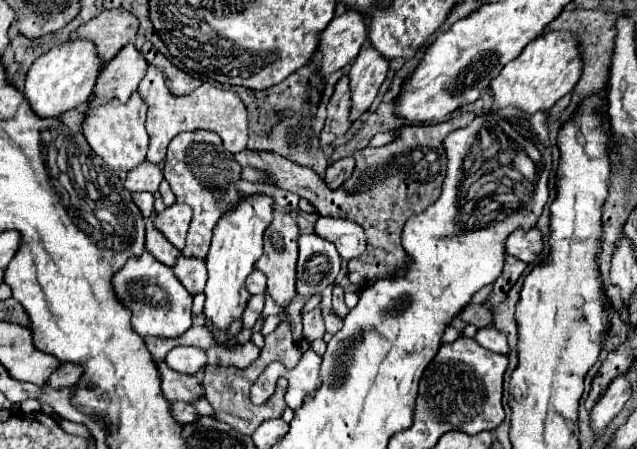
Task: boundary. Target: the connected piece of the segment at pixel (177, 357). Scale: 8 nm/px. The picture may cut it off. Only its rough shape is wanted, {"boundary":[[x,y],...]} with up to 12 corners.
{"boundary":[[176,346],[166,364],[184,374],[196,374],[206,364],[204,350]]}

